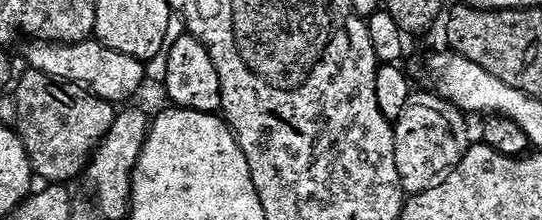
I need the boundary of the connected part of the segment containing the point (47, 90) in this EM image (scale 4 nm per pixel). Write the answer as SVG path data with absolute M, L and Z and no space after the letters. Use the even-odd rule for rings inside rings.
M25 70L25 75L20 79L20 89L16 93L16 123L24 148L32 162L33 172L40 175L48 185L68 185L71 179L76 179L88 170L90 160L95 156L97 147L108 136L114 125L118 111L111 103L102 97L92 94L91 91L77 87L74 83L61 83L58 79L51 79L41 71Z

